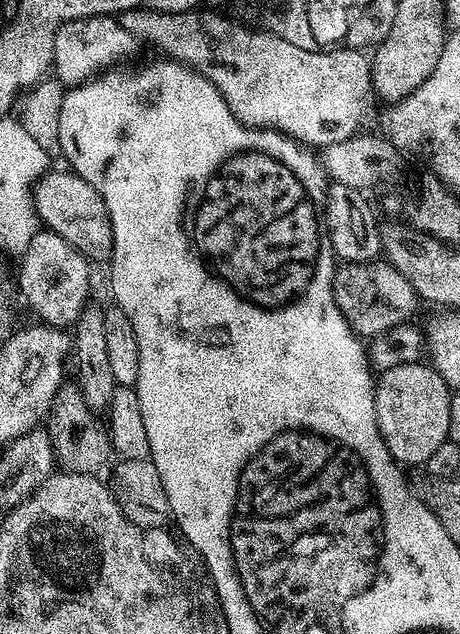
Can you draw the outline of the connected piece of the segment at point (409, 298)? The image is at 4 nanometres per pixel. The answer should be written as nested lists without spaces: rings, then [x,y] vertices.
[[[386,261],[344,262],[343,268],[334,272],[331,293],[335,304],[356,336],[374,337],[406,324],[407,317],[415,307],[417,294],[397,273],[397,269]]]

